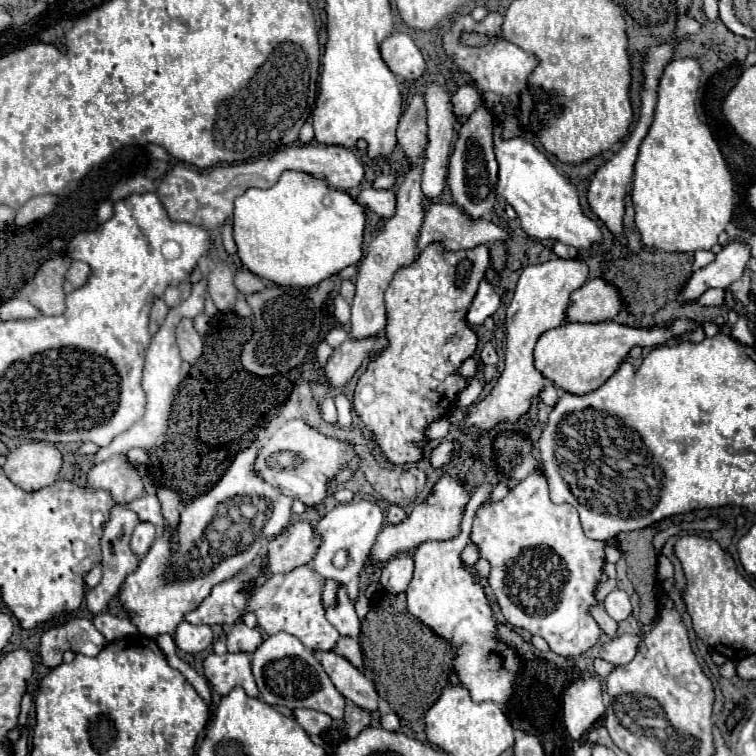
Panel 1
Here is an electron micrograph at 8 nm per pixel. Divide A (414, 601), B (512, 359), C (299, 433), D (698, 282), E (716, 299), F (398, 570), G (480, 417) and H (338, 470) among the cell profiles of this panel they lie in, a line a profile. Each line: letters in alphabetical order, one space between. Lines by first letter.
A
B G
C H
D
E
F

